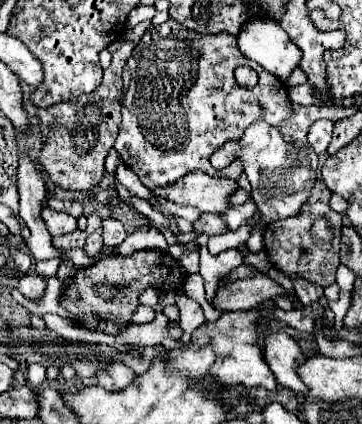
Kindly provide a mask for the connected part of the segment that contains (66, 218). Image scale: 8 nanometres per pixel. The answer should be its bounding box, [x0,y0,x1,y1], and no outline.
[41,206,77,236]

